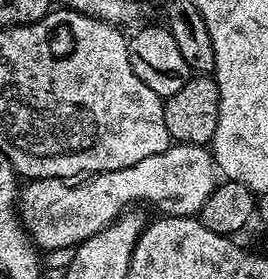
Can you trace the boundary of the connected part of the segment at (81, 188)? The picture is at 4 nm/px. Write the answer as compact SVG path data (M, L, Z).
M169 144L166 151L158 155L150 155L150 159L142 159L142 163L134 163L134 167L122 167L109 173L94 173L73 183L58 177L37 177L29 180L28 185L19 190L18 212L20 224L28 236L41 250L68 249L81 245L90 235L98 235L107 225L112 225L122 214L129 212L139 201L153 205L160 215L169 217L191 217L199 214L201 207L210 199L218 184L218 170L211 152L203 145Z

